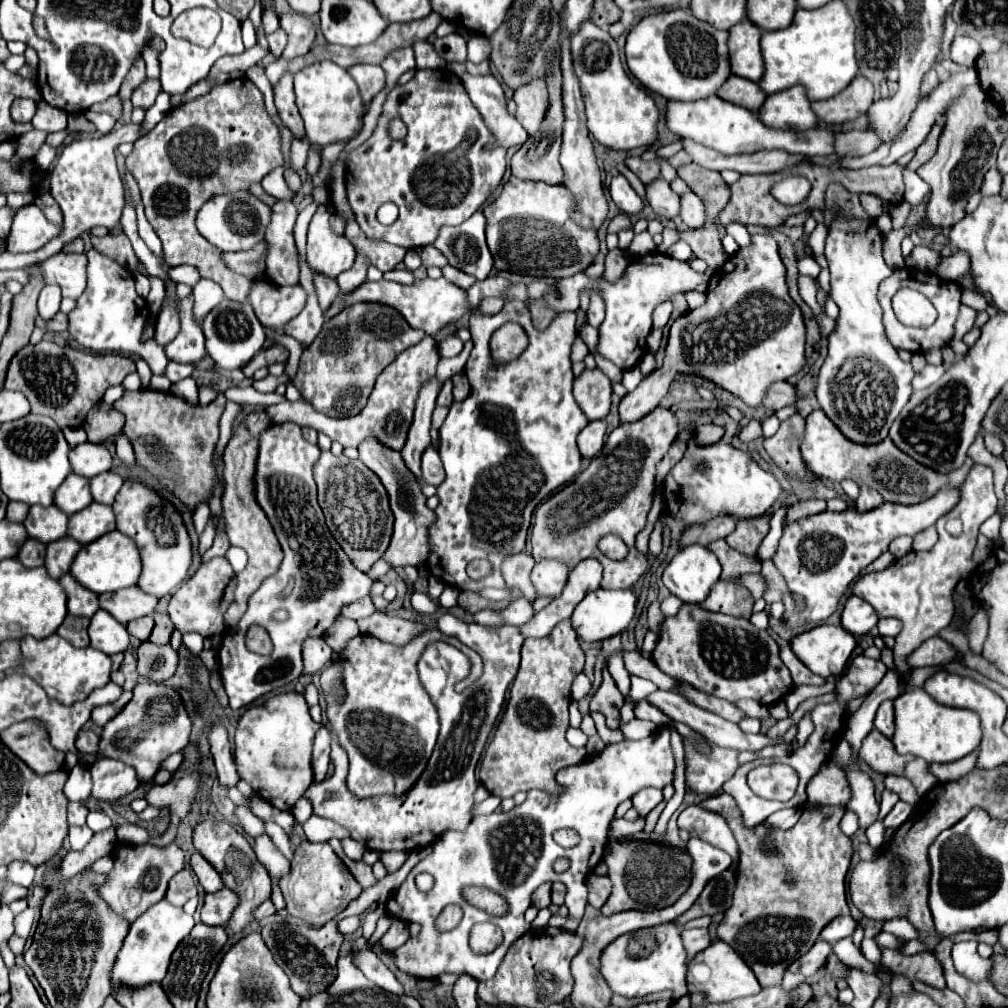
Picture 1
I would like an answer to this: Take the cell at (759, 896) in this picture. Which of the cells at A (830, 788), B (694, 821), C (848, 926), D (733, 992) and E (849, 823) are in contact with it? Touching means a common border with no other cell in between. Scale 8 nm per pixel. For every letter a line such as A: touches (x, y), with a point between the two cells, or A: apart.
A: touches (834, 804)
B: touches (727, 824)
C: touches (830, 921)
D: touches (742, 959)
E: touches (841, 829)

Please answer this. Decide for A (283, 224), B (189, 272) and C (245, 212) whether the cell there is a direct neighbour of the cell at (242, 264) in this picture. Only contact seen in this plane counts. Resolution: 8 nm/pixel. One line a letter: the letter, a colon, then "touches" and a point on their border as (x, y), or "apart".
A: touches (265, 258)
B: apart
C: touches (243, 250)

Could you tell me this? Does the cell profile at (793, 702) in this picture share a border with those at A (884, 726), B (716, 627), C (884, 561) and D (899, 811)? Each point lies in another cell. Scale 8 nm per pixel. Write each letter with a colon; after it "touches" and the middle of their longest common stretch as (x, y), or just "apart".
A: apart
B: touches (788, 693)
C: apart
D: apart

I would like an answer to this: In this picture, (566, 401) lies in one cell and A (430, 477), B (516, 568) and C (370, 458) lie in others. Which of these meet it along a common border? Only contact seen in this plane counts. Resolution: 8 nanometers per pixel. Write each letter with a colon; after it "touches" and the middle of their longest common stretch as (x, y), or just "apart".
A: touches (443, 468)
B: touches (503, 563)
C: touches (429, 537)

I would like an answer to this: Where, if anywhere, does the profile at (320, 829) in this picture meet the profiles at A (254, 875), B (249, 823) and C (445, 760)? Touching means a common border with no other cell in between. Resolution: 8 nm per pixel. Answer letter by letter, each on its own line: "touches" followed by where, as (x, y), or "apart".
A: apart
B: apart
C: touches (334, 820)

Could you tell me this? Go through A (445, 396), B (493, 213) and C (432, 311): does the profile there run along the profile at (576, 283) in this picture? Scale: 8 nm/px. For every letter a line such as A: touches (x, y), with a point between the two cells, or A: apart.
A: apart
B: touches (570, 276)
C: apart

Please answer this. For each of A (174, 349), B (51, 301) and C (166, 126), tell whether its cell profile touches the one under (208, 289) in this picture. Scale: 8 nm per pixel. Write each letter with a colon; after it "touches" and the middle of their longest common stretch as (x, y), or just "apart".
A: touches (193, 307)
B: apart
C: touches (216, 283)

